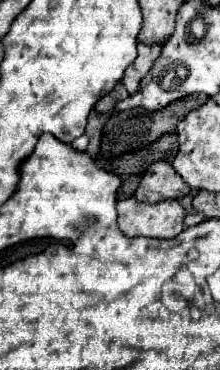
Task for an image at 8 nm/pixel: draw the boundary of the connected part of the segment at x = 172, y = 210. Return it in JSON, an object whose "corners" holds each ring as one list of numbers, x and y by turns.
{"corners":[[133,198,117,202,119,228,125,236,175,238,183,230,185,210,177,200,163,200,157,204,141,204]]}

